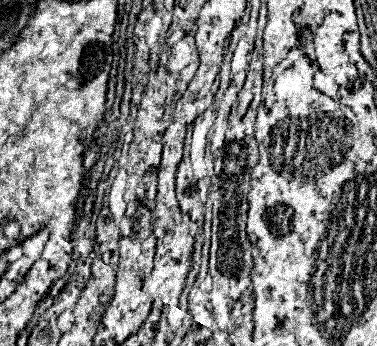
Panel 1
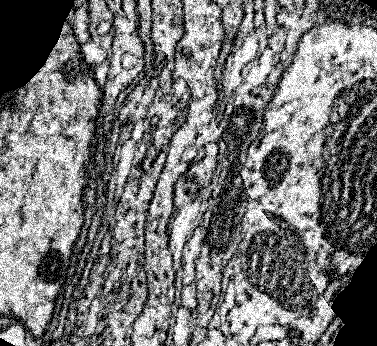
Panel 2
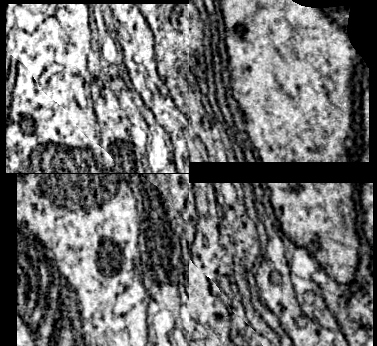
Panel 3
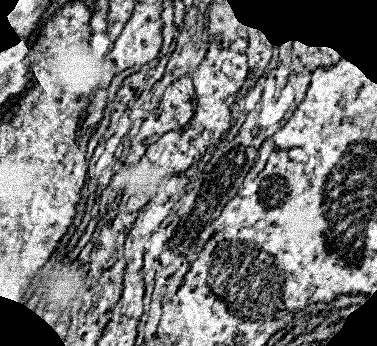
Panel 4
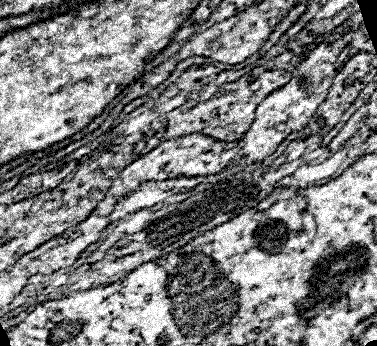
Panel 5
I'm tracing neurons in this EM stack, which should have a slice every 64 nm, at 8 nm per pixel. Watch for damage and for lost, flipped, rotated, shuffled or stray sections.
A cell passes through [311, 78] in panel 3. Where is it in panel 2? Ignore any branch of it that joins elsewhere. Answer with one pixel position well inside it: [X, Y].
[21, 206]

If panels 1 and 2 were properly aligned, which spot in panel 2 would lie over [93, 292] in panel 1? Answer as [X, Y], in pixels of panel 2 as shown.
[161, 26]

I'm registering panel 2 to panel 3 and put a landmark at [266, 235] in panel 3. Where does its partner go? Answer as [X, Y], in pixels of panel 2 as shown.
[114, 102]

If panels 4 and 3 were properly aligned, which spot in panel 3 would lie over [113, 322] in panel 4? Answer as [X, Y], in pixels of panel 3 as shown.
[147, 57]

